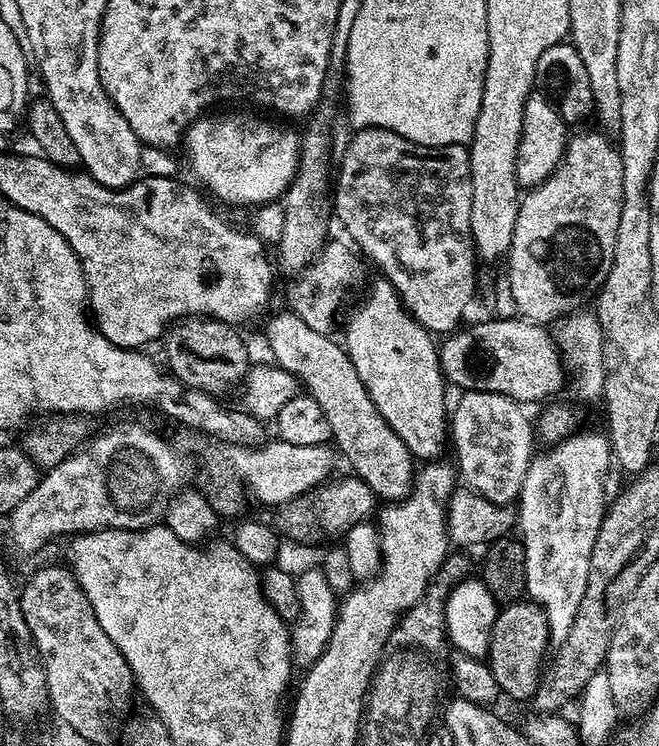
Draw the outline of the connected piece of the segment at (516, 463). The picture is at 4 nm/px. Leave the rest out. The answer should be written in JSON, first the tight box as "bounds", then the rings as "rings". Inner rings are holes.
{"bounds":[450,391,534,505],"rings":[[[469,391],[461,396],[464,397],[450,412],[450,436],[454,444],[456,440],[455,463],[459,475],[469,489],[488,499],[492,505],[511,505],[520,495],[526,470],[534,455],[533,421],[528,421],[524,413],[527,411],[509,396]]]}

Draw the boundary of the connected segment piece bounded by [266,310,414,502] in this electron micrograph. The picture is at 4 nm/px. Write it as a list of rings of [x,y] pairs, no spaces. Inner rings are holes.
[[[283,310],[284,312],[276,313],[266,324],[266,340],[268,342],[269,348],[272,350],[271,359],[274,361],[275,367],[286,370],[289,374],[295,378],[297,382],[302,385],[303,391],[314,398],[314,402],[318,402],[318,406],[322,406],[322,414],[326,414],[326,422],[330,422],[330,430],[332,431],[332,440],[334,441],[335,447],[338,449],[340,447],[340,452],[342,455],[348,459],[348,464],[353,468],[351,470],[354,476],[360,479],[366,484],[373,492],[376,498],[379,498],[384,502],[395,502],[408,495],[411,487],[412,481],[414,479],[414,457],[412,451],[406,446],[406,442],[402,442],[402,438],[398,438],[398,434],[394,434],[394,430],[390,430],[390,424],[382,418],[382,414],[378,414],[378,406],[374,406],[374,402],[370,402],[370,394],[366,390],[366,386],[362,386],[362,382],[358,378],[358,370],[354,370],[354,362],[350,362],[348,353],[344,351],[343,347],[336,341],[332,340],[333,337],[329,335],[322,335],[318,330],[313,330],[299,318],[295,312],[291,310]]]

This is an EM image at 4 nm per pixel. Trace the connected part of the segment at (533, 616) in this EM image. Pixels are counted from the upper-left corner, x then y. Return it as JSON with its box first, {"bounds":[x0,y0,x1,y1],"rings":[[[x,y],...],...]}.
{"bounds":[486,598,550,701],"rings":[[[521,598],[503,605],[497,611],[486,663],[505,697],[508,695],[512,700],[531,701],[542,679],[540,663],[544,660],[544,651],[547,648],[550,648],[548,623],[537,604],[527,598]]]}

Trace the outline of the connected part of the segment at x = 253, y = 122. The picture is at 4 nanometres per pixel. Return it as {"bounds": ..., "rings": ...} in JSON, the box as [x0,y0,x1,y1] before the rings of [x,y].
{"bounds":[182,110,300,206],"rings":[[[228,110],[225,116],[212,116],[213,114],[205,114],[199,120],[195,120],[188,128],[188,134],[182,141],[182,148],[188,151],[188,164],[192,167],[192,172],[217,196],[220,200],[225,200],[228,204],[252,204],[251,206],[259,206],[270,204],[279,201],[283,197],[287,188],[291,185],[291,180],[295,178],[296,168],[299,166],[299,152],[300,152],[300,136],[295,132],[287,132],[284,128],[279,128],[276,124],[271,124],[268,120],[263,120],[263,115],[252,114],[256,116],[243,116],[243,111]]]}

